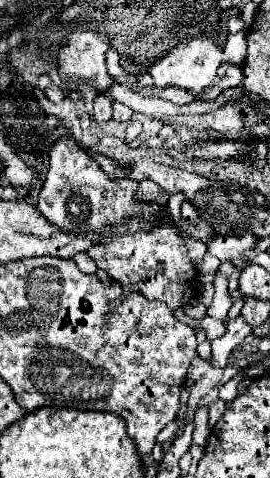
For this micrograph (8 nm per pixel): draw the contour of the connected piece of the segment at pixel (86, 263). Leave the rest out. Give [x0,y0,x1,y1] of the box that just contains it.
[73,253,97,273]

